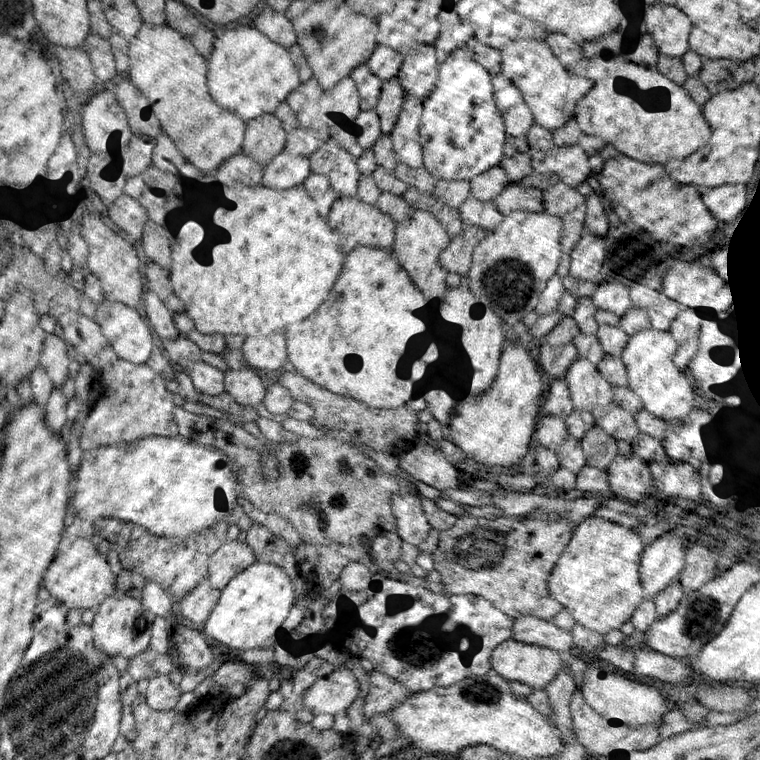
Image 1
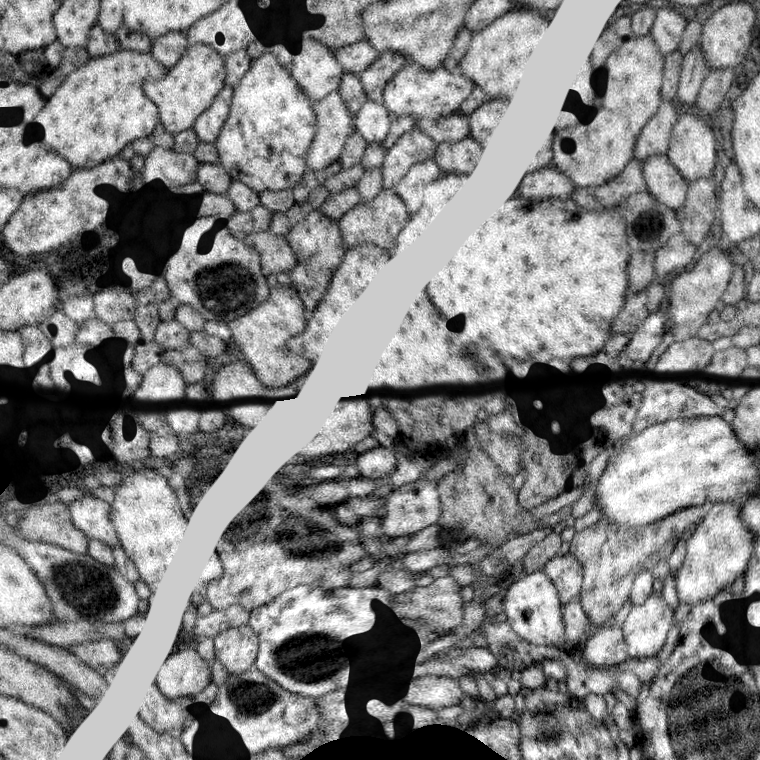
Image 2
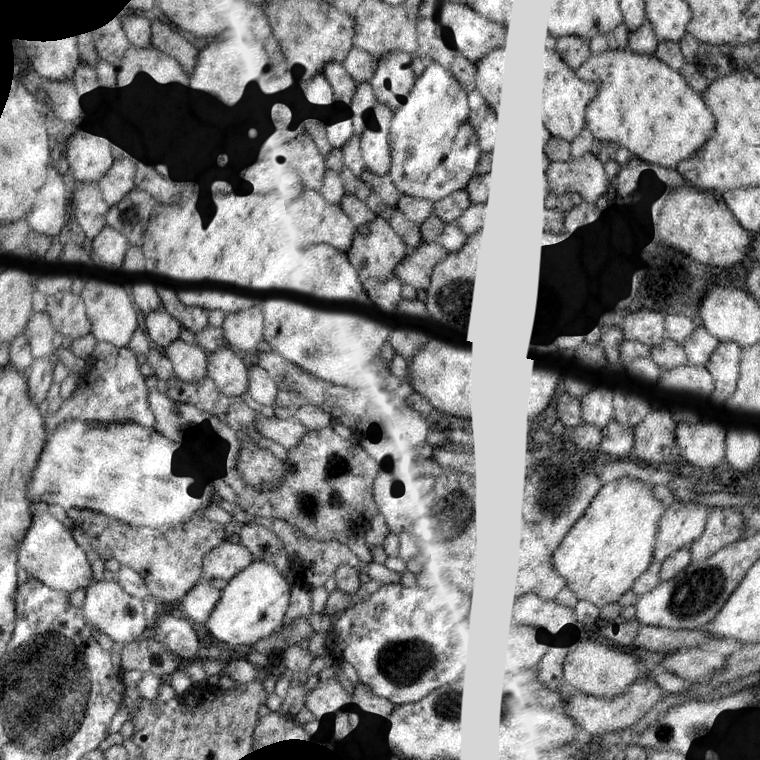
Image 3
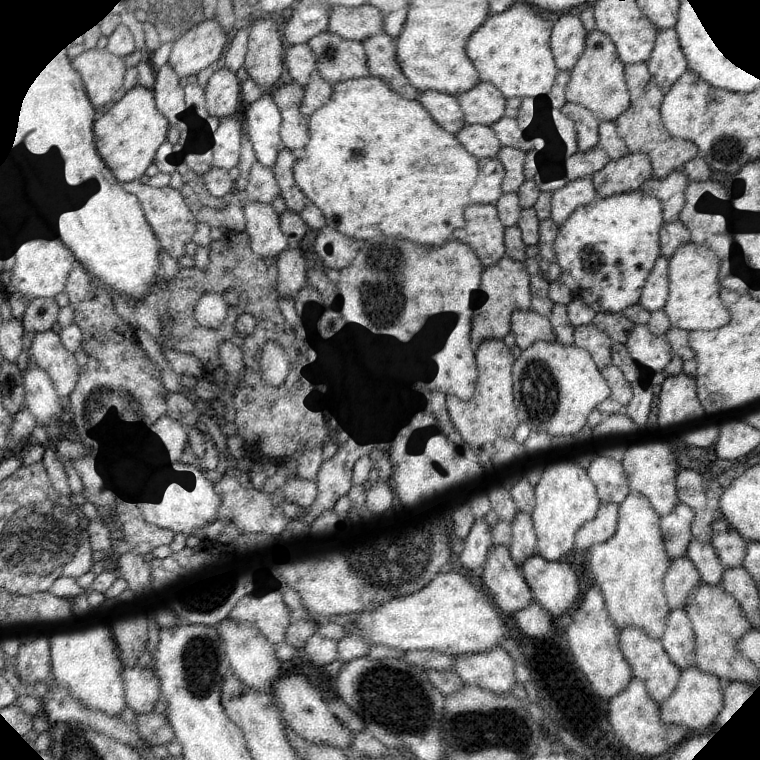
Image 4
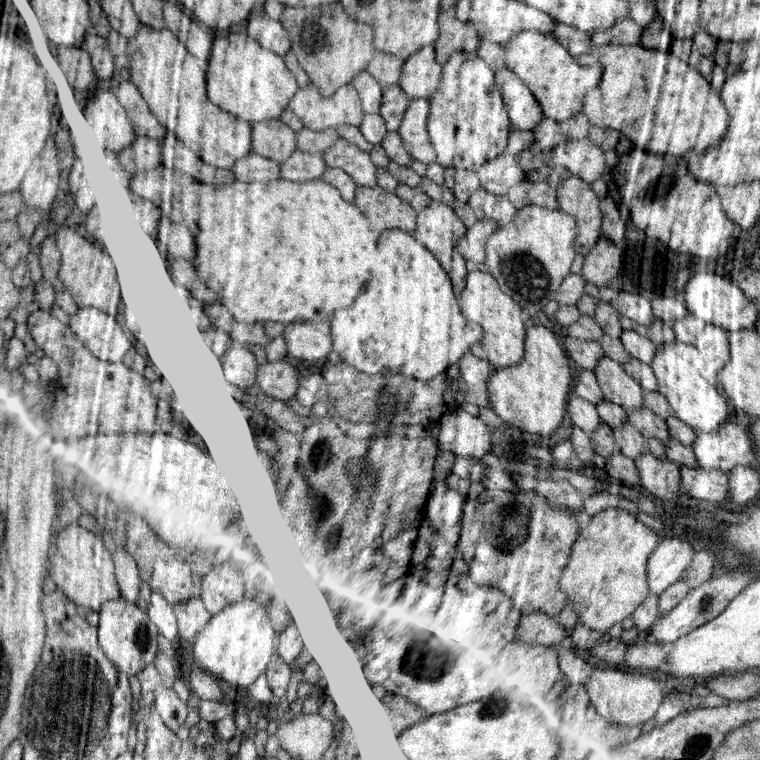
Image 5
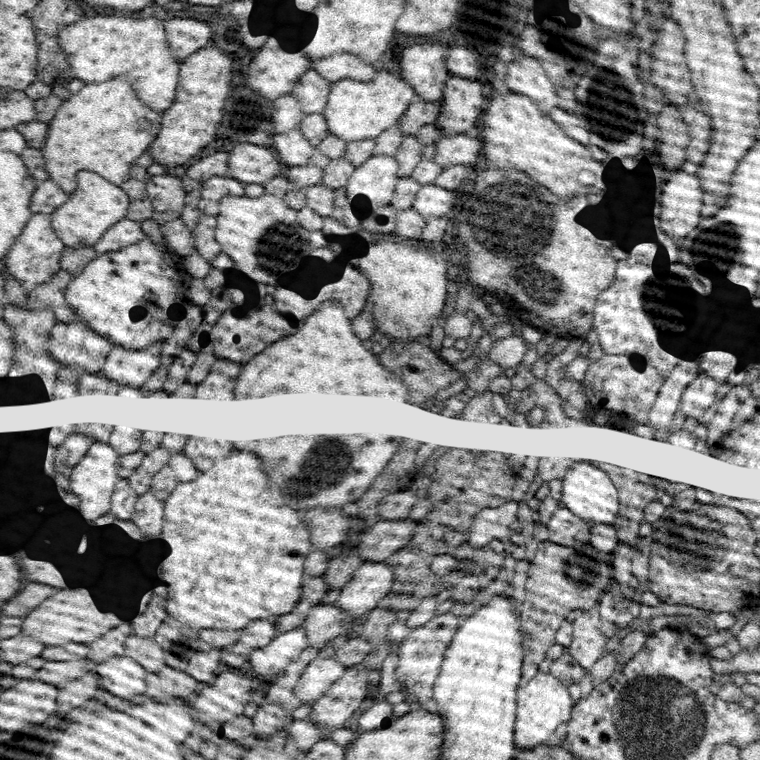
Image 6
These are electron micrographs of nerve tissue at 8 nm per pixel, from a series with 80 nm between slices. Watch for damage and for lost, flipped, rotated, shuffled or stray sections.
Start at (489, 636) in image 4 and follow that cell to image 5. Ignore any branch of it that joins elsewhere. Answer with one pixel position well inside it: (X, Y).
(607, 575)

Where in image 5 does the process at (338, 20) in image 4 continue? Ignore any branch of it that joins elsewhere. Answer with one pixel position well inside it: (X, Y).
(147, 154)

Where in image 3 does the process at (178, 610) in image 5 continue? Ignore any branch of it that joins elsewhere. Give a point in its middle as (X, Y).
(201, 600)

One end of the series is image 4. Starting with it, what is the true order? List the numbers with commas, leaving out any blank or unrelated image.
4, 6, 2, 3, 1, 5

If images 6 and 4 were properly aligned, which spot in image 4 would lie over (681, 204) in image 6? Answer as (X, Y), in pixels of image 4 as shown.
(257, 671)

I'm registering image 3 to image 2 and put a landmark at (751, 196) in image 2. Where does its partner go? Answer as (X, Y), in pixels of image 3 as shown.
(31, 191)

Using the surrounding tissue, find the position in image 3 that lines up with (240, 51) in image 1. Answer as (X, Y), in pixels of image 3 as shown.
(228, 67)

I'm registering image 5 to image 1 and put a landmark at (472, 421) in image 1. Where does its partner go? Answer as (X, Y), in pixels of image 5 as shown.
(498, 386)

